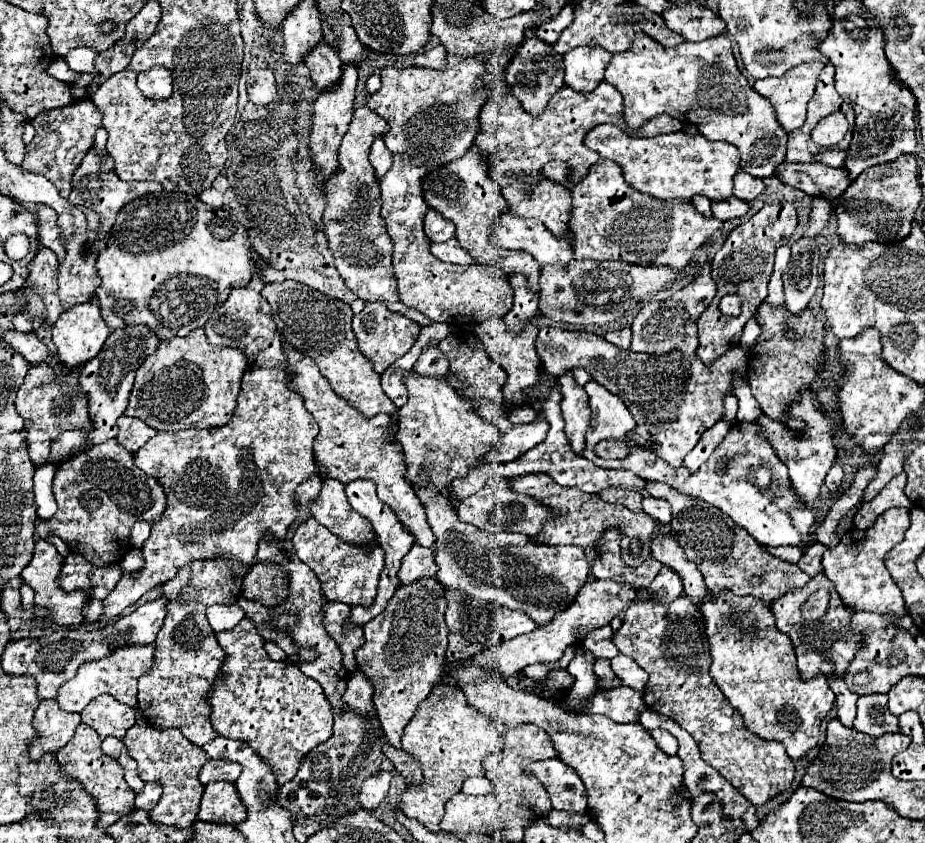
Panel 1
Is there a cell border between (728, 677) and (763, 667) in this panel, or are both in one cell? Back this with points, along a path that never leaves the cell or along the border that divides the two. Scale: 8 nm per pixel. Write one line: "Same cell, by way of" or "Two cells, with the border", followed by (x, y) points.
Same cell, by way of (727, 661)

